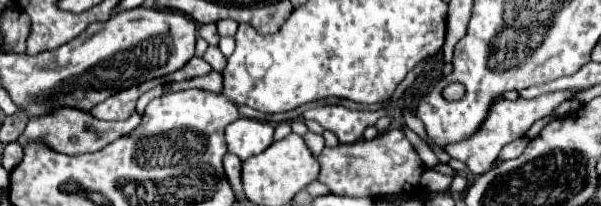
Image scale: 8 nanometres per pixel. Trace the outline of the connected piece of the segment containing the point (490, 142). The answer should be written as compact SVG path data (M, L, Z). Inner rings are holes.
M549 93L549 95L541 95L541 97L535 97L535 99L517 99L517 101L507 101L507 99L501 99L501 101L495 101L495 105L491 107L491 115L487 117L481 129L467 141L461 141L461 143L455 143L455 145L449 145L447 147L447 153L453 157L453 159L459 159L463 163L467 163L467 167L471 169L471 173L474 175L481 175L489 171L491 163L494 163L499 155L499 151L523 137L531 125L537 121L537 119L543 119L545 115L549 115L557 105L561 105L563 101L571 99L575 93Z

